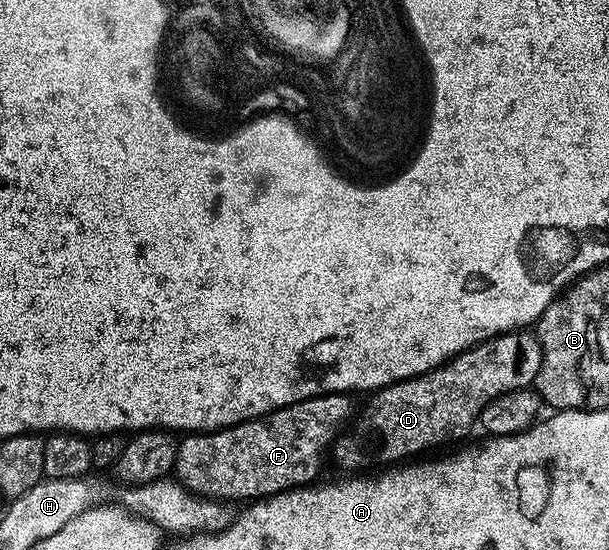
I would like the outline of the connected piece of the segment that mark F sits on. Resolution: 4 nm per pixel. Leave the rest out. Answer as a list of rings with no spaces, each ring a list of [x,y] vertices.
[[[351,393],[346,394],[319,394],[313,398],[307,398],[301,402],[295,402],[289,406],[283,406],[277,410],[271,410],[269,414],[263,414],[260,418],[254,418],[250,422],[239,422],[236,426],[227,426],[225,430],[210,430],[207,432],[192,432],[179,439],[178,460],[174,471],[175,481],[181,482],[188,490],[200,495],[202,498],[215,498],[217,500],[229,500],[228,498],[248,498],[247,500],[263,500],[273,494],[283,494],[285,490],[295,490],[307,487],[315,483],[316,477],[320,474],[320,465],[324,458],[320,454],[327,455],[337,441],[340,429],[352,418]]]

